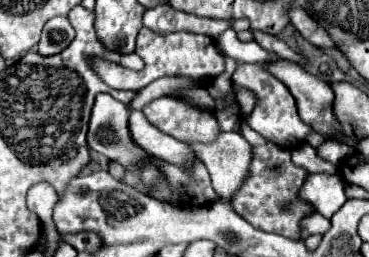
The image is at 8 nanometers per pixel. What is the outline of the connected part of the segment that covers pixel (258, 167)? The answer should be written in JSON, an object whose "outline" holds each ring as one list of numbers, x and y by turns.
{"outline":[[245,122,239,124,239,134,243,134,247,142,253,146,253,162,249,180,233,198,233,208,255,228,261,228,265,232,277,232,293,240,301,240,301,220,315,212,315,208,309,202,299,198,299,190,309,172,291,162,289,150,265,142,257,132,245,126]]}

